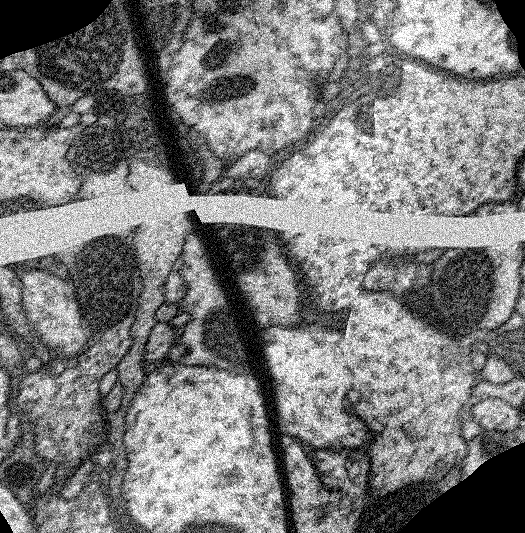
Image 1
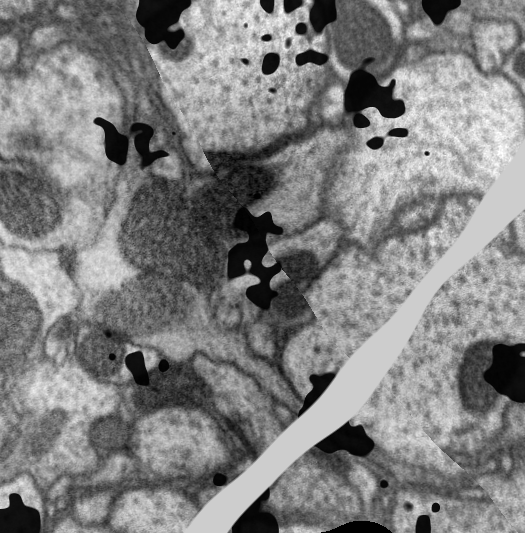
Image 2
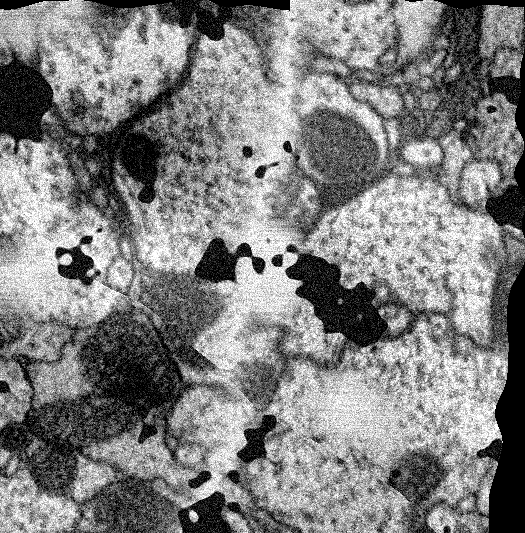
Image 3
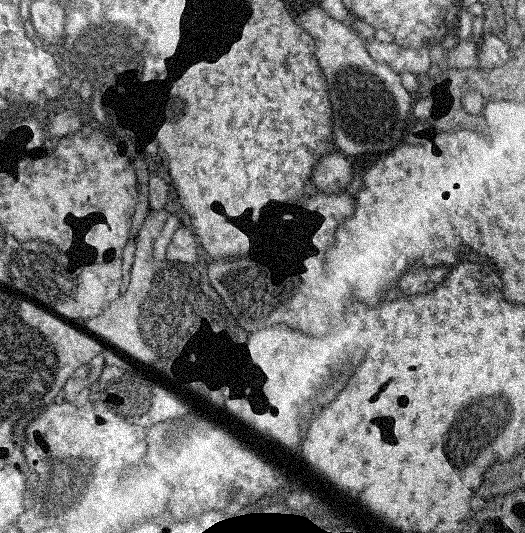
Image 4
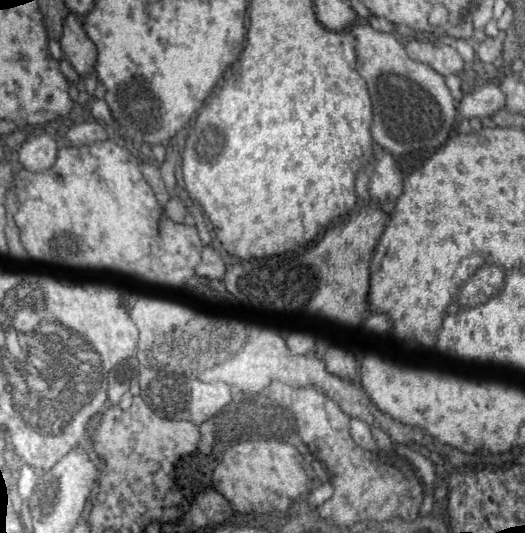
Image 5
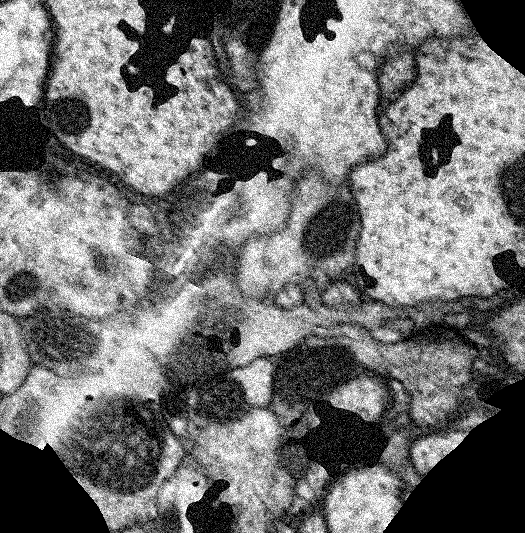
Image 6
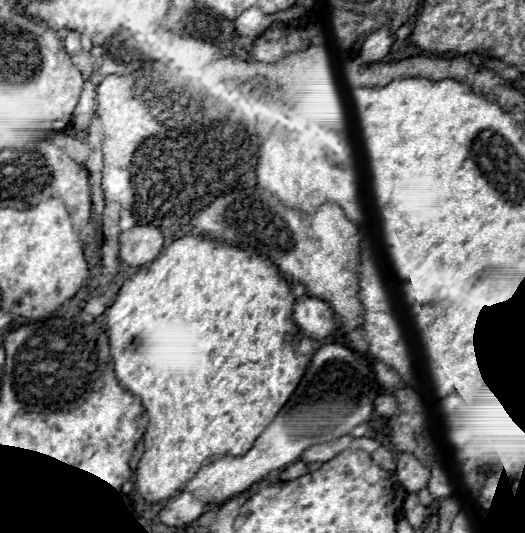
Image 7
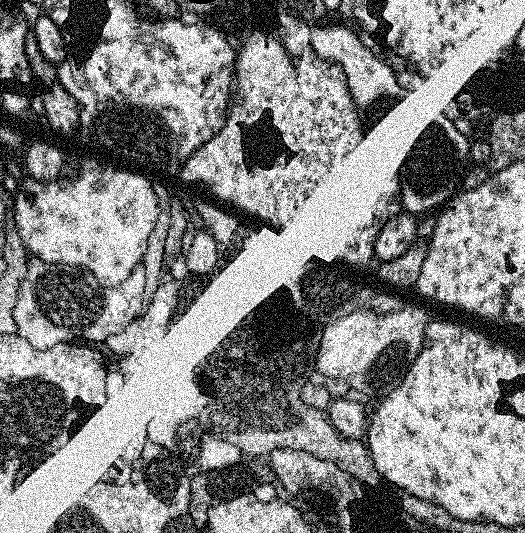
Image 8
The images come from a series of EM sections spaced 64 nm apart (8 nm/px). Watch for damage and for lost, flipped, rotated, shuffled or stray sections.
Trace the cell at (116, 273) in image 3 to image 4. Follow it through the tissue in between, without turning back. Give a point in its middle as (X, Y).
(183, 249)

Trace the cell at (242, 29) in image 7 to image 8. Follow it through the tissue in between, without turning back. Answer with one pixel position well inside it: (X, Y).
(266, 492)

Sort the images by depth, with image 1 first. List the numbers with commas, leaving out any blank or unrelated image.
1, 6, 3, 5, 2, 4, 8, 7

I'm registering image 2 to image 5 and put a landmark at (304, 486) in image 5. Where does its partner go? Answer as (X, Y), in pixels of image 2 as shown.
(224, 458)

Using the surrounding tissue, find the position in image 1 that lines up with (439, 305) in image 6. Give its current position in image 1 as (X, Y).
(125, 436)

